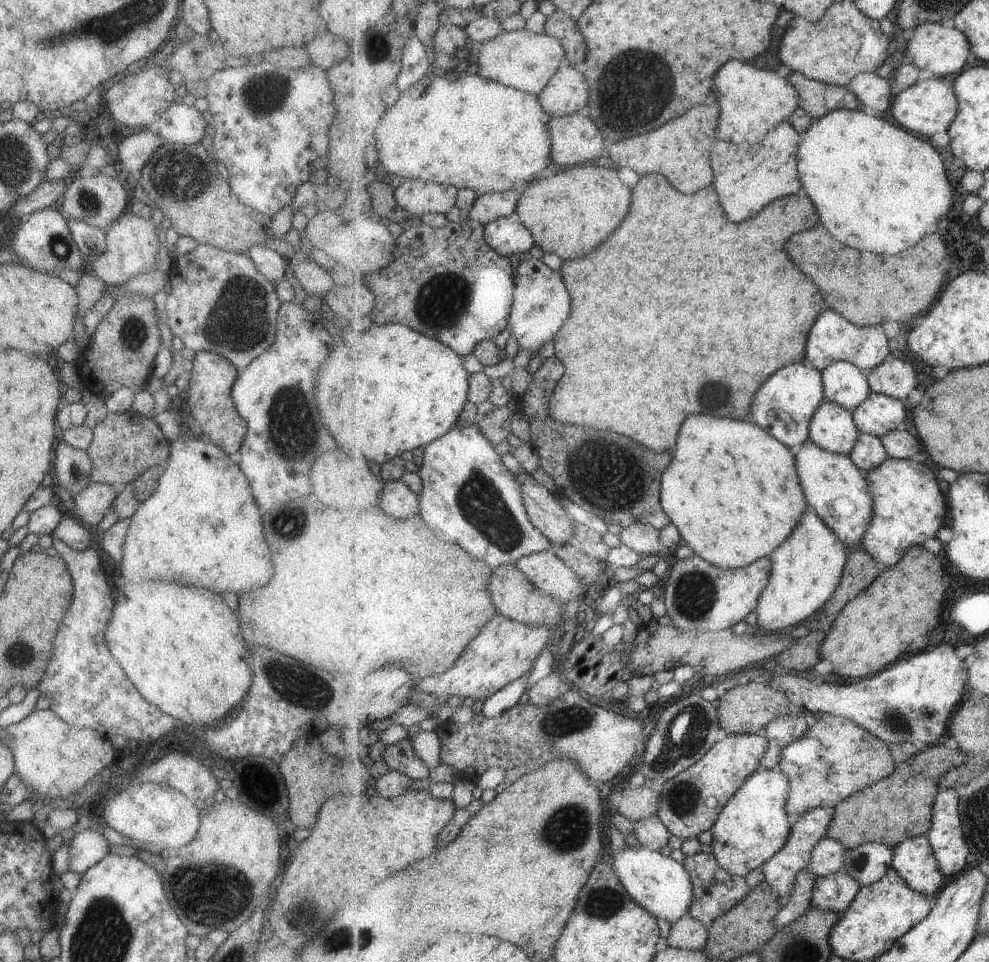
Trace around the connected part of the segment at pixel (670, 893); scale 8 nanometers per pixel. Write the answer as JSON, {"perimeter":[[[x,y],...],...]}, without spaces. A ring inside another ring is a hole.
{"perimeter":[[[641,845],[641,848],[625,848],[623,852],[613,852],[611,866],[619,875],[627,892],[657,918],[671,924],[685,917],[694,902],[694,884],[691,874],[681,862]],[[617,854],[617,856],[615,856]]]}

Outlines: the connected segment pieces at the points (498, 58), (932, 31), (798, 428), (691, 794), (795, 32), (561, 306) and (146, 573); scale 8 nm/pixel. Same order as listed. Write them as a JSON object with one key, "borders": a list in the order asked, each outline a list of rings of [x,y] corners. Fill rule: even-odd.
{"borders":[[[[527,28],[516,31],[504,30],[497,37],[481,44],[479,54],[475,57],[481,76],[535,95],[546,89],[551,78],[567,63],[568,58],[566,47],[558,38],[547,33],[534,33]]],[[[925,23],[916,28],[907,49],[915,66],[929,70],[937,77],[943,77],[962,72],[971,56],[972,44],[967,35],[951,23]]],[[[804,363],[792,364],[778,370],[759,389],[748,420],[769,431],[788,447],[795,448],[810,438],[811,421],[825,400],[823,373]]],[[[763,733],[725,734],[699,762],[677,776],[663,782],[659,793],[659,816],[669,832],[681,839],[697,838],[704,830],[711,830],[729,801],[753,774],[769,748]]],[[[834,1],[821,21],[809,22],[796,15],[787,24],[780,50],[782,63],[792,71],[832,85],[848,87],[861,73],[874,73],[879,66],[893,58],[889,54],[891,38],[881,30],[881,22],[859,10],[856,2]]],[[[531,256],[520,262],[516,270],[516,289],[508,326],[510,334],[517,340],[518,349],[529,350],[535,355],[566,324],[571,310],[571,293],[561,273]]],[[[190,435],[189,440],[181,440],[179,436],[176,440],[171,441],[168,456],[168,461],[163,466],[164,469],[157,480],[155,490],[152,490],[151,496],[147,500],[139,501],[135,514],[130,516],[129,528],[127,528],[127,536],[125,536],[125,544],[123,544],[123,556],[119,562],[122,578],[129,582],[147,582],[147,580],[174,582],[181,586],[207,588],[215,594],[219,594],[223,590],[231,590],[231,592],[237,594],[237,592],[243,592],[243,590],[263,586],[271,578],[271,558],[269,558],[269,550],[267,550],[267,544],[265,544],[263,532],[261,532],[261,518],[259,518],[261,512],[256,499],[253,498],[249,483],[237,463],[233,463],[229,456],[216,445],[211,442],[203,442],[203,440],[196,440],[195,436],[192,435]]]]}

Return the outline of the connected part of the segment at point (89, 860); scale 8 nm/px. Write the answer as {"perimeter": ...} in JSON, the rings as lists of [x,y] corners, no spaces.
{"perimeter":[[[81,829],[69,837],[69,871],[83,874],[109,853],[107,840],[98,831]]]}

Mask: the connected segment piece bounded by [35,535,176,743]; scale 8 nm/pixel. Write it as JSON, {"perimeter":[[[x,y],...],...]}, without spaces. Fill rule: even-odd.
{"perimeter":[[[53,535],[51,542],[51,547],[58,551],[57,556],[69,570],[73,594],[63,620],[57,626],[51,658],[35,687],[41,696],[49,696],[48,708],[69,726],[93,728],[107,738],[119,734],[126,739],[151,743],[151,740],[167,734],[176,721],[143,700],[107,648],[105,628],[111,618],[114,601],[101,570],[97,550],[93,546],[71,550]]]}

